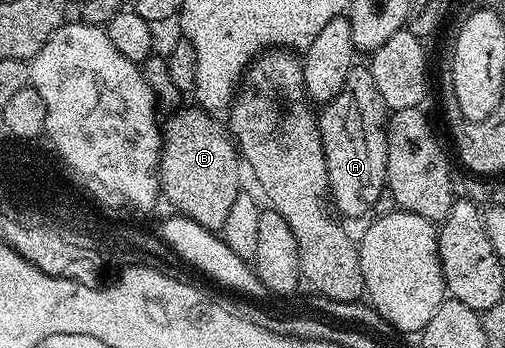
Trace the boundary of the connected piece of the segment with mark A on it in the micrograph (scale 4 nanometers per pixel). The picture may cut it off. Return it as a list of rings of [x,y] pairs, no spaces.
[[[352,66],[345,77],[345,85],[341,85],[341,93],[333,97],[333,101],[322,108],[319,115],[319,132],[325,153],[325,169],[327,170],[327,190],[330,198],[335,198],[339,211],[343,215],[363,215],[372,210],[374,202],[387,185],[387,120],[389,112],[381,101],[381,93],[377,93],[377,85],[373,82],[370,66]]]

